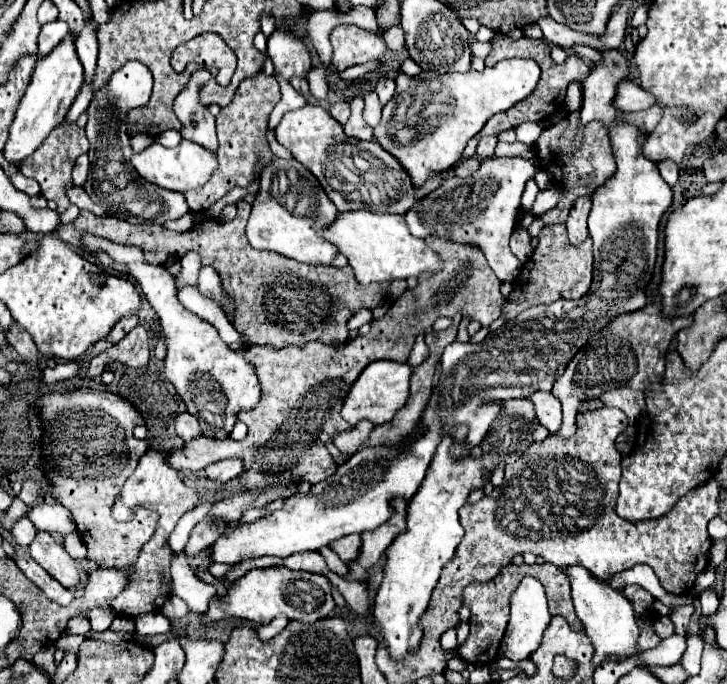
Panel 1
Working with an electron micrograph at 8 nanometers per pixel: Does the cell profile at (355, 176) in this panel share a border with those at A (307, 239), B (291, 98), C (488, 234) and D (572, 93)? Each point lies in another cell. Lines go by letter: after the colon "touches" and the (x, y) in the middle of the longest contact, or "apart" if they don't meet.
A: touches (318, 182)
B: touches (289, 111)
C: touches (426, 194)
D: apart

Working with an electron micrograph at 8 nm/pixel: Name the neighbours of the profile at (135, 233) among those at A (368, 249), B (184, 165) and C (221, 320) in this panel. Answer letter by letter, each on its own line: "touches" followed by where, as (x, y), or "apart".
A: touches (358, 280)
B: apart
C: touches (237, 331)

